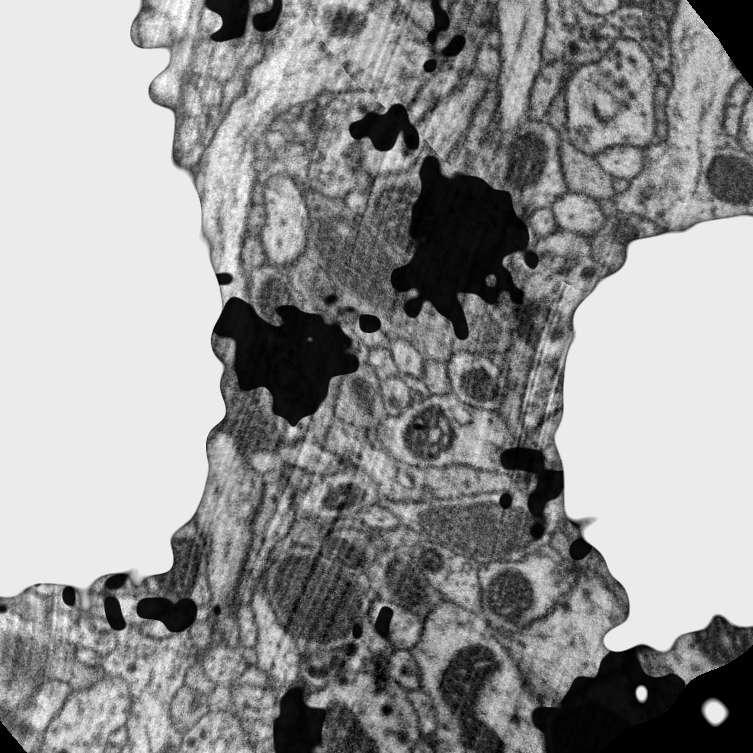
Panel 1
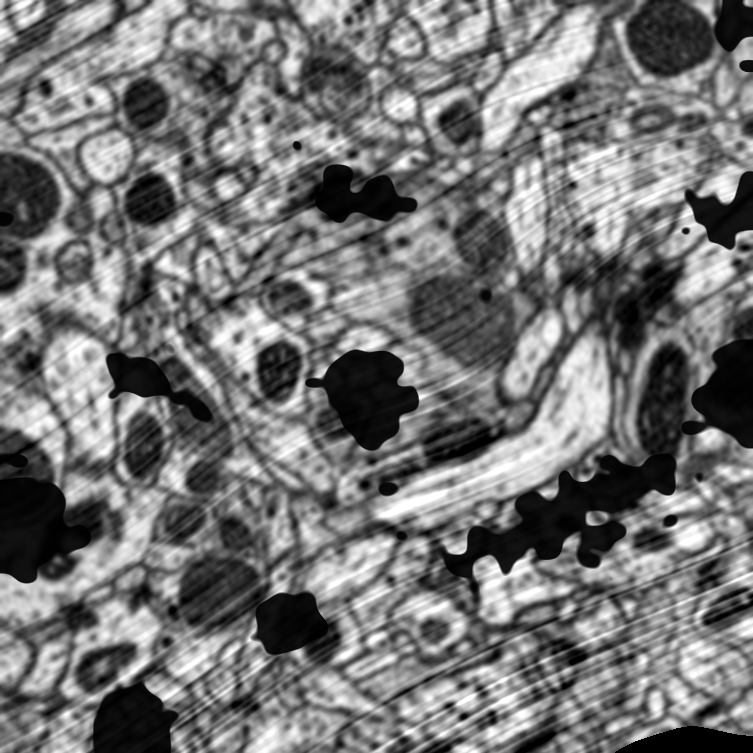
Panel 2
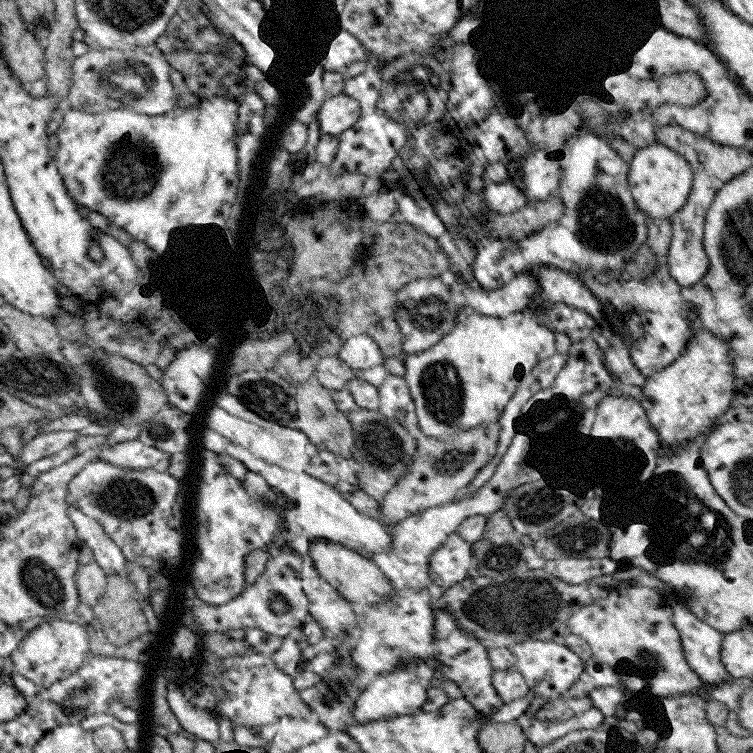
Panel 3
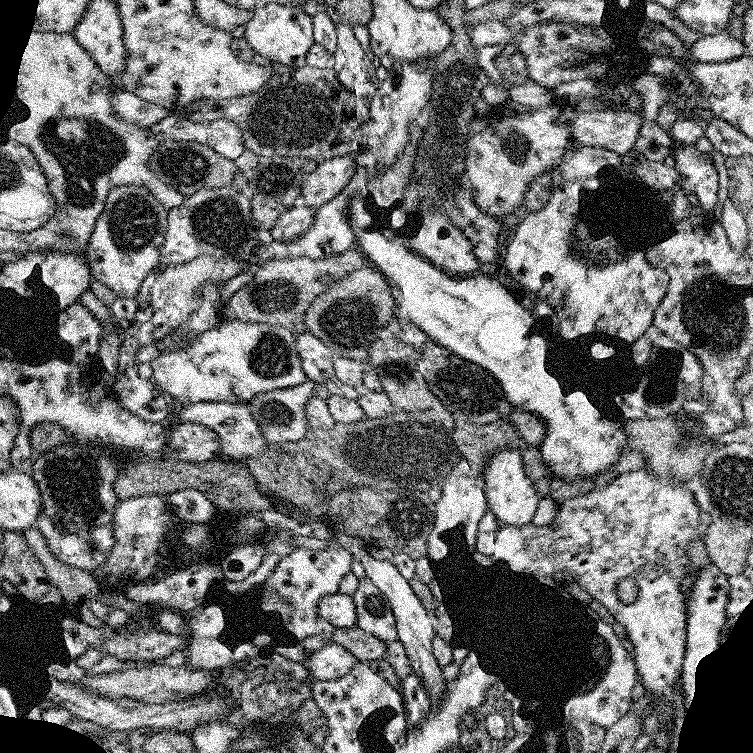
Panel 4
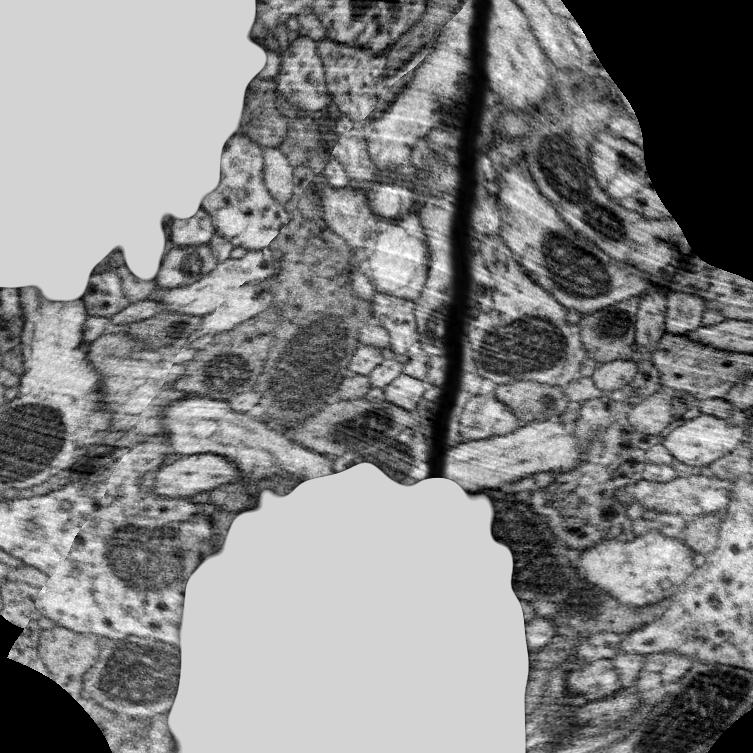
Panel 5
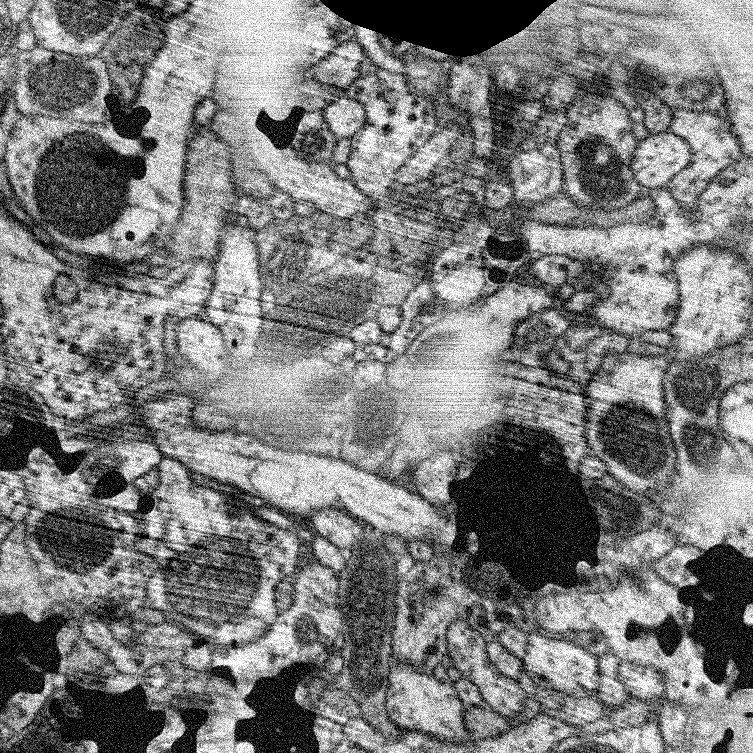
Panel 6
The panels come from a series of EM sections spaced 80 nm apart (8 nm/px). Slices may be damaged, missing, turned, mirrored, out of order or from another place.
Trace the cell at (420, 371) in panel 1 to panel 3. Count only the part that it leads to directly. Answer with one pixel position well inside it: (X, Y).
(359, 353)

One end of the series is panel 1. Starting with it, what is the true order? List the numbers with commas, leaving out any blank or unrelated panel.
1, 2, 3, 4, 6, 5

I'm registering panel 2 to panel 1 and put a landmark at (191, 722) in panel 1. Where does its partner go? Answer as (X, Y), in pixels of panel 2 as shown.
(213, 750)

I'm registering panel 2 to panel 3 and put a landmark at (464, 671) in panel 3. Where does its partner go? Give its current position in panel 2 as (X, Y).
(261, 660)

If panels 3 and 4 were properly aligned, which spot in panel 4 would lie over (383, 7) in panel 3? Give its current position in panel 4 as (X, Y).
(272, 691)

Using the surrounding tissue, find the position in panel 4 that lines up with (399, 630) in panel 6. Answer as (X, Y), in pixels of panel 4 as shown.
(409, 122)

